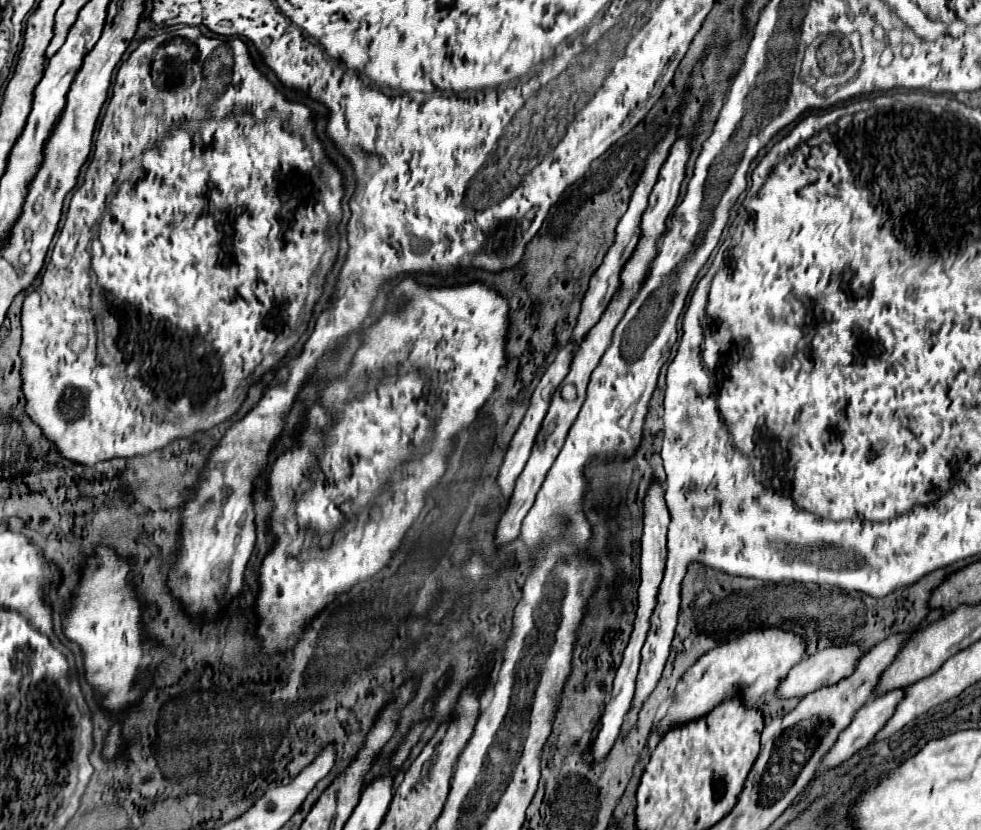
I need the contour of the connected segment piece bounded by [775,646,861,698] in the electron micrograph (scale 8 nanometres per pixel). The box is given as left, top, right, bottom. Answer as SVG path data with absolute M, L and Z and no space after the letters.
M831 646L795 664L779 682L777 698L803 698L813 690L835 684L853 672L861 652L857 646Z

